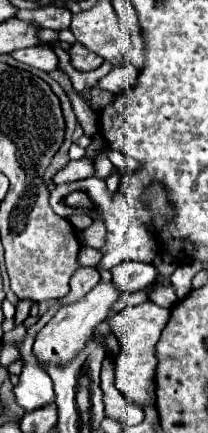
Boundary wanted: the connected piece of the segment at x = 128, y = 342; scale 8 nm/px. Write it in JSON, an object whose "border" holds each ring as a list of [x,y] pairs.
{"border":[[[144,301],[142,305],[130,305],[106,319],[110,331],[120,341],[120,353],[113,359],[114,375],[116,375],[114,385],[130,405],[146,407],[154,403],[154,397],[150,395],[150,387],[154,385],[154,375],[156,375],[156,343],[168,319],[170,319],[170,309],[158,307],[150,301]]]}

